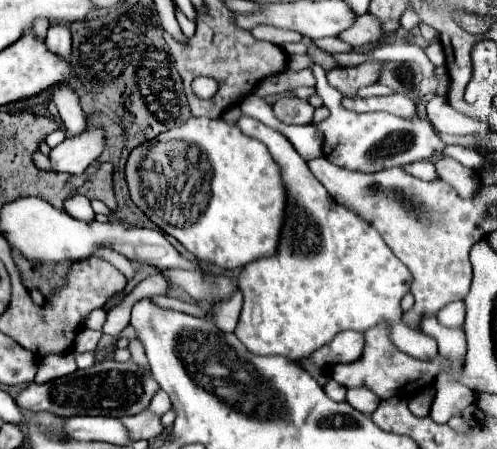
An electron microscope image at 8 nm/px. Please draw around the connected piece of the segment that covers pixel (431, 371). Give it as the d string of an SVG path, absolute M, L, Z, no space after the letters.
M376 324L366 332L366 348L364 348L362 358L352 364L332 366L332 378L346 388L364 386L364 388L372 390L380 400L388 400L392 396L398 396L402 390L406 390L408 384L416 384L416 386L432 384L432 380L448 368L450 368L450 362L446 358L442 358L440 354L432 360L418 360L418 358L412 358L412 356L400 352L390 340L390 326Z

